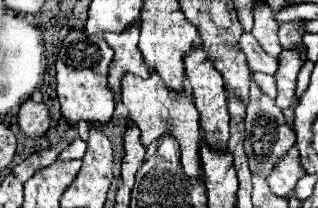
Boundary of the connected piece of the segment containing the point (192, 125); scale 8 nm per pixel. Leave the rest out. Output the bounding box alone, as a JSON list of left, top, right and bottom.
[122,74,202,180]

